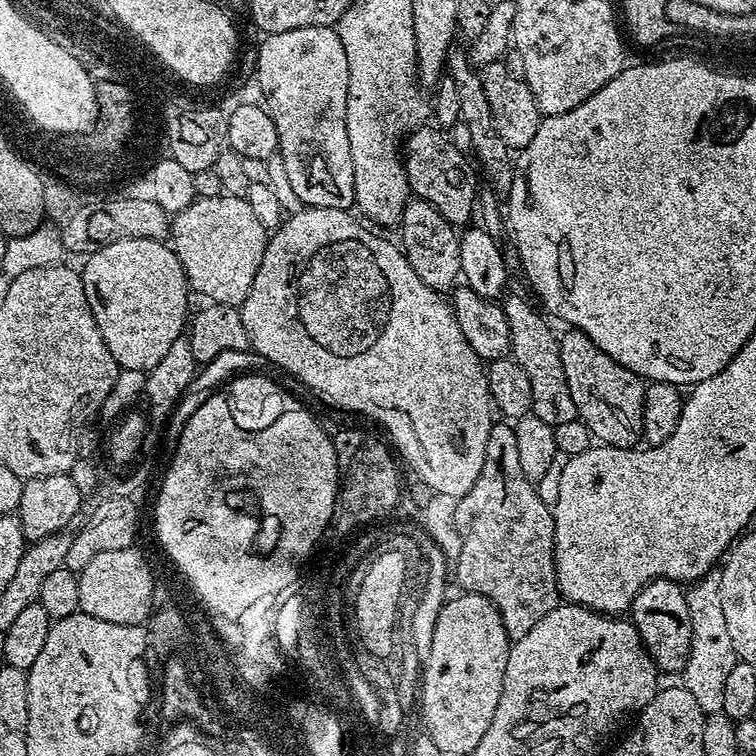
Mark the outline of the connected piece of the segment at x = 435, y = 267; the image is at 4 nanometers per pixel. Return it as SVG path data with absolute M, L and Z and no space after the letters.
M419 198L409 199L404 205L398 216L398 225L400 224L399 247L404 253L404 257L410 262L414 274L426 282L435 292L441 294L451 293L452 289L457 287L461 279L459 264L460 238L457 229L433 204L427 204L426 201Z

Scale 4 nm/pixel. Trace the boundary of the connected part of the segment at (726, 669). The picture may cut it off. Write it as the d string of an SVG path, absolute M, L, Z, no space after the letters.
M712 574L700 577L686 592L692 623L692 645L689 648L688 659L682 667L682 686L690 690L690 694L694 694L694 702L698 702L705 714L721 711L722 690L726 686L726 678L738 662L734 645L730 640L729 628L726 627L719 586L719 575Z

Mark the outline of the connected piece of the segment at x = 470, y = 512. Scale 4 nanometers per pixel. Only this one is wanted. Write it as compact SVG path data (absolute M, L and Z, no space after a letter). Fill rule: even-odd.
M497 423L490 430L486 454L478 482L457 499L456 528L460 535L461 553L454 560L456 580L465 593L486 597L500 611L509 641L515 642L530 634L530 630L538 626L538 622L542 622L542 618L546 618L546 614L550 614L550 610L554 610L562 600L556 586L556 561L552 558L552 508L536 493L537 485L522 474L516 429L511 423Z

